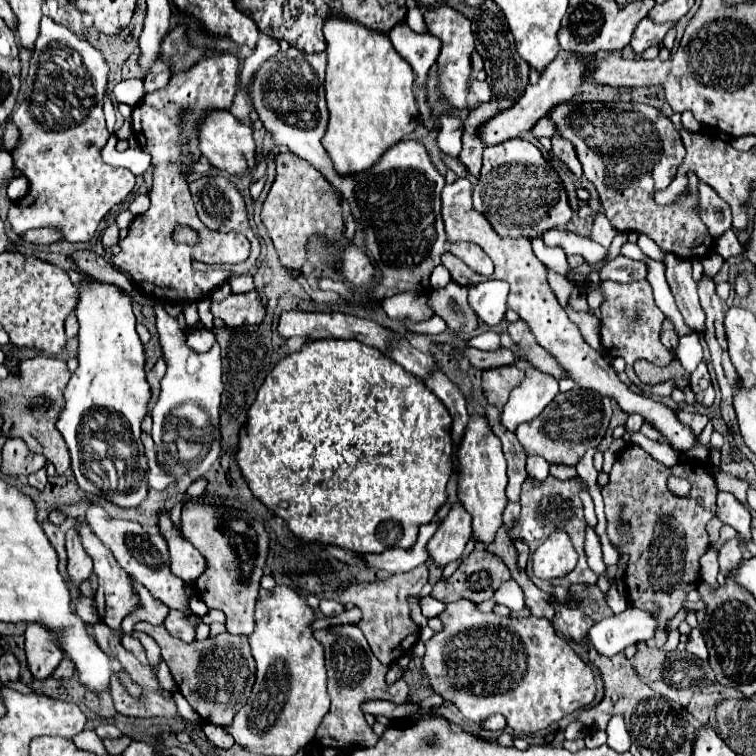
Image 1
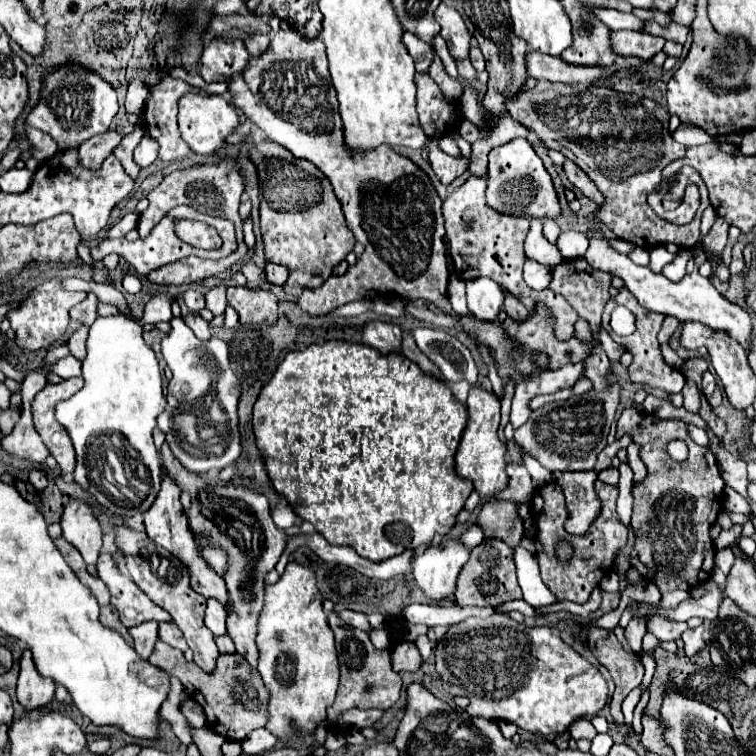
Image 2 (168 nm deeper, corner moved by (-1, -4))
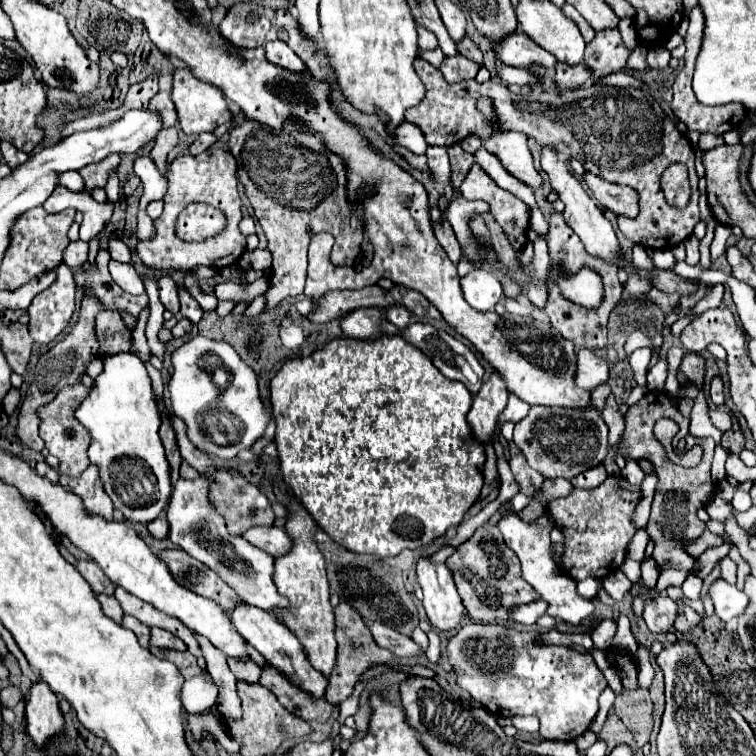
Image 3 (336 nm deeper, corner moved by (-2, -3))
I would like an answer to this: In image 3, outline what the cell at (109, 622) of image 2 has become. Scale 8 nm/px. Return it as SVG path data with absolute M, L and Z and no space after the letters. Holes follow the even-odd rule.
M97 594L97 600L99 600L99 604L101 604L103 612L105 612L111 620L115 620L117 624L121 624L123 610L121 610L121 606L119 606L117 598L115 598L115 596L107 596L107 594Z

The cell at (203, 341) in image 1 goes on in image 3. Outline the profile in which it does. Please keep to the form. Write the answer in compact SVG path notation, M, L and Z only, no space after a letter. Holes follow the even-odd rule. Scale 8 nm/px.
M179 286L179 300L181 300L181 314L187 316L193 324L197 324L203 316L203 308L199 306L199 302L187 292L185 286Z

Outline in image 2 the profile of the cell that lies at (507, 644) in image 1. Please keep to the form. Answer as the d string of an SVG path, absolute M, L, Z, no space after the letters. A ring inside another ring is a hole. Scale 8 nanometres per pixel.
M494 615L486 619L468 617L458 625L452 625L438 641L436 671L442 679L442 687L450 695L470 699L466 707L470 717L484 717L492 721L504 719L524 731L540 735L564 733L570 723L580 717L594 717L606 705L608 687L596 665L592 665L576 651L574 655L562 655L562 651L574 651L574 647L566 645L562 637L550 627L528 627L524 623L512 621L506 615Z

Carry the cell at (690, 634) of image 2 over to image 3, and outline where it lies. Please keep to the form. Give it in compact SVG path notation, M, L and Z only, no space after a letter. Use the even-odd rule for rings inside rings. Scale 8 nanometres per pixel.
M679 604L677 618L675 618L675 630L685 634L685 632L689 632L699 622L701 622L701 616L693 608L689 608L687 604Z

